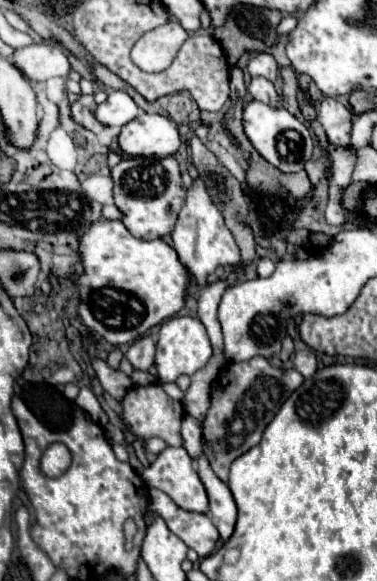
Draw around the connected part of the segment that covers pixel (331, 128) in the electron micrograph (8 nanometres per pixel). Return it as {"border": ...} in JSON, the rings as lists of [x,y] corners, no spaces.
{"border":[[[324,98],[318,108],[318,122],[322,124],[328,142],[334,146],[350,146],[352,110],[336,98]]]}

